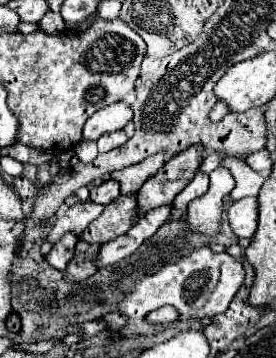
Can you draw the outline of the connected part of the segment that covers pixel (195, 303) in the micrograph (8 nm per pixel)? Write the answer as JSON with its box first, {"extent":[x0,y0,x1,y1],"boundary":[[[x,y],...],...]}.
{"extent":[121,247,245,335],"boundary":[[[209,247],[195,249],[191,255],[183,257],[181,261],[165,265],[159,273],[139,279],[135,289],[125,293],[125,299],[121,303],[121,313],[129,317],[129,323],[123,327],[123,333],[125,335],[133,335],[133,333],[151,335],[159,331],[161,325],[145,323],[145,315],[163,305],[173,305],[181,313],[181,319],[215,317],[229,307],[231,299],[235,297],[235,293],[239,291],[243,283],[243,277],[245,277],[245,271],[243,271],[241,261],[231,257],[227,251],[213,253]]]}

